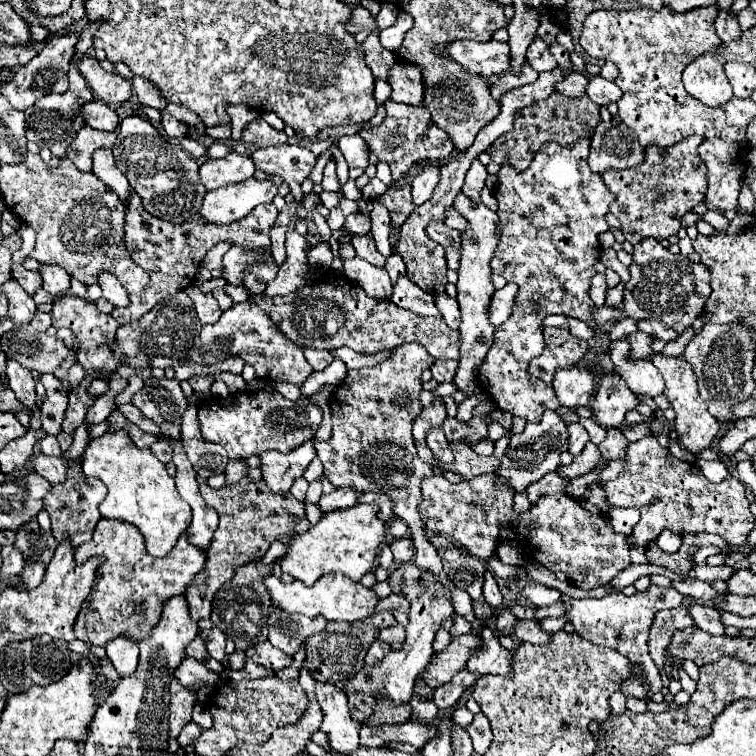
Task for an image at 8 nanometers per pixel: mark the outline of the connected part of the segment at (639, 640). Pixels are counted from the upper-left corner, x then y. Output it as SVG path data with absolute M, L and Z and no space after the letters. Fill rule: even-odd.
M650 586L648 590L636 592L634 596L624 596L622 592L618 592L618 594L608 594L604 598L580 598L580 600L576 600L576 598L562 594L560 600L566 604L566 618L574 624L574 630L578 636L582 636L594 644L614 648L616 652L620 652L622 656L626 656L634 664L634 668L632 668L634 674L646 676L648 684L652 686L652 692L662 690L660 672L648 654L648 632L650 632L654 614L658 610L676 608L682 604L684 596L678 590Z

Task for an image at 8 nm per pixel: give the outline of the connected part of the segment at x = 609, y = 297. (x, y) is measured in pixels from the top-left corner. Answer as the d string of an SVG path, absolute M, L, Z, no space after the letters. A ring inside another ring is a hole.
M618 284L616 288L608 290L606 292L606 306L620 306L622 304L622 290L624 290L624 284Z

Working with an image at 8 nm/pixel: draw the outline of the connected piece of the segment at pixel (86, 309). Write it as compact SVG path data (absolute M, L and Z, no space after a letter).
M62 294L54 300L50 314L52 314L54 328L68 328L68 330L72 330L74 338L78 340L76 360L84 368L84 372L88 374L88 388L94 380L110 378L110 374L116 372L116 368L124 362L120 358L114 358L114 354L110 350L110 344L116 340L116 330L120 328L120 324L110 314L98 312L94 302L78 298L74 294Z

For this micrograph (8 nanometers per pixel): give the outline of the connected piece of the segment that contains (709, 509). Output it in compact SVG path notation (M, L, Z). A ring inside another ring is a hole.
M654 436L628 444L626 468L616 480L604 484L604 492L606 504L634 506L642 514L640 522L634 526L634 534L628 538L630 546L646 546L654 542L662 530L674 534L710 532L722 536L730 546L742 546L754 530L754 514L748 508L750 502L746 500L742 482L734 476L728 476L720 484L708 482L696 464L670 456Z

